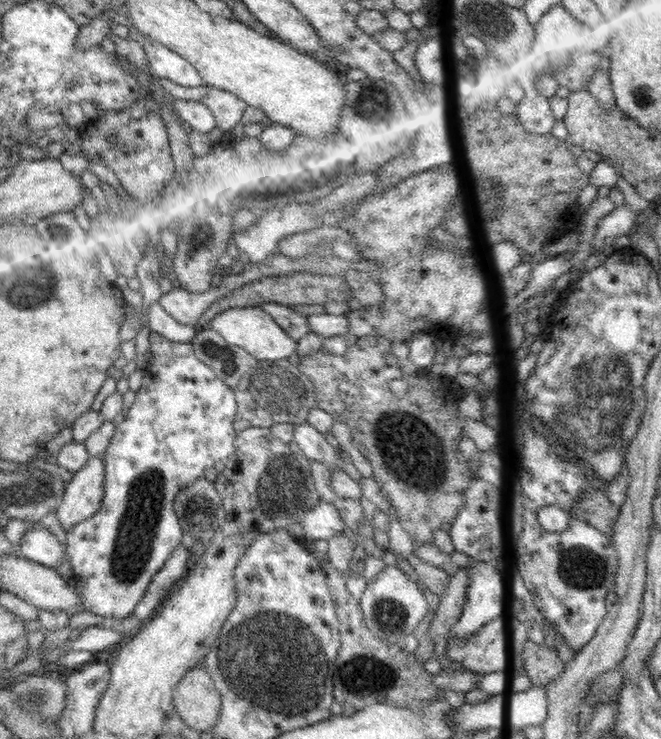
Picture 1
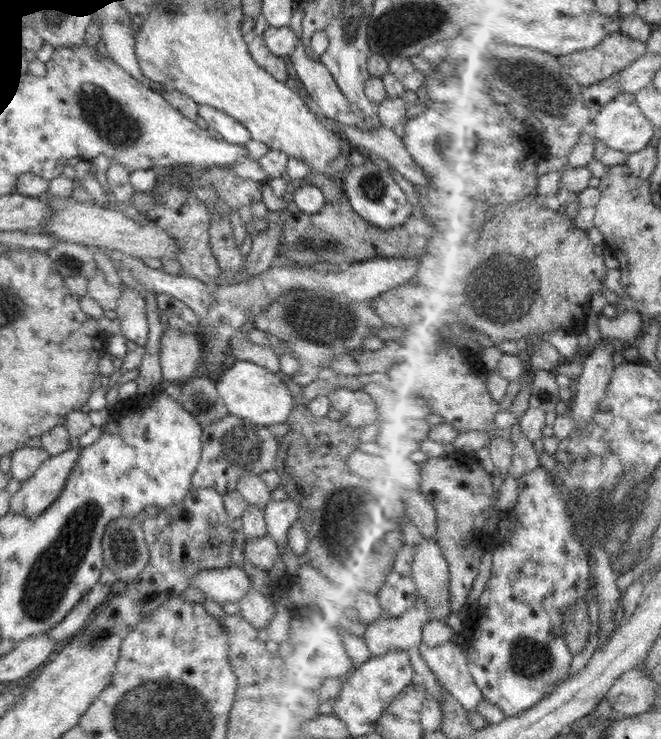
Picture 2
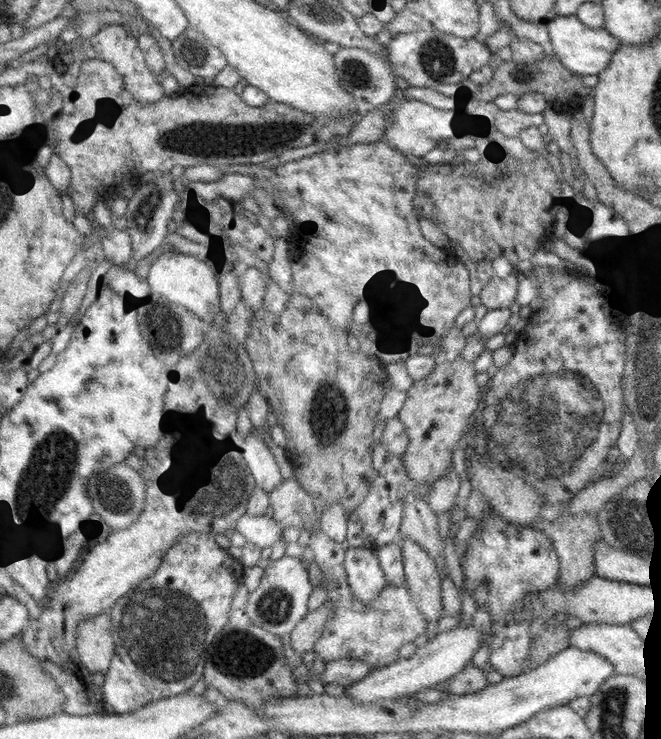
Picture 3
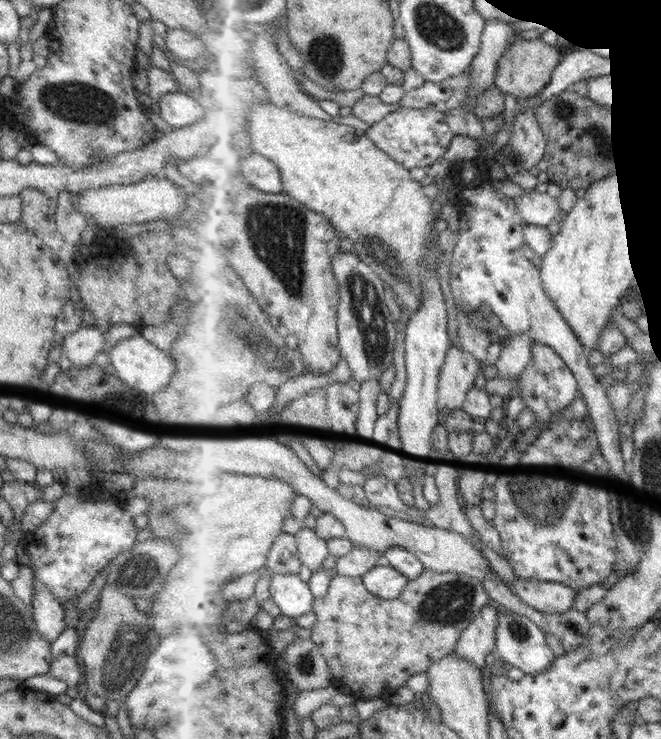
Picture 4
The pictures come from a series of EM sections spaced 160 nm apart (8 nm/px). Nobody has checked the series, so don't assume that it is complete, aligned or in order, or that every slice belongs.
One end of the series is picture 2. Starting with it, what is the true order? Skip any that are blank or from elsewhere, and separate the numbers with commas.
2, 1, 3, 4

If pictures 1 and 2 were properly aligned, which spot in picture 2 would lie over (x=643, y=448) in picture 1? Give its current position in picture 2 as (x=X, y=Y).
(x=626, y=551)

